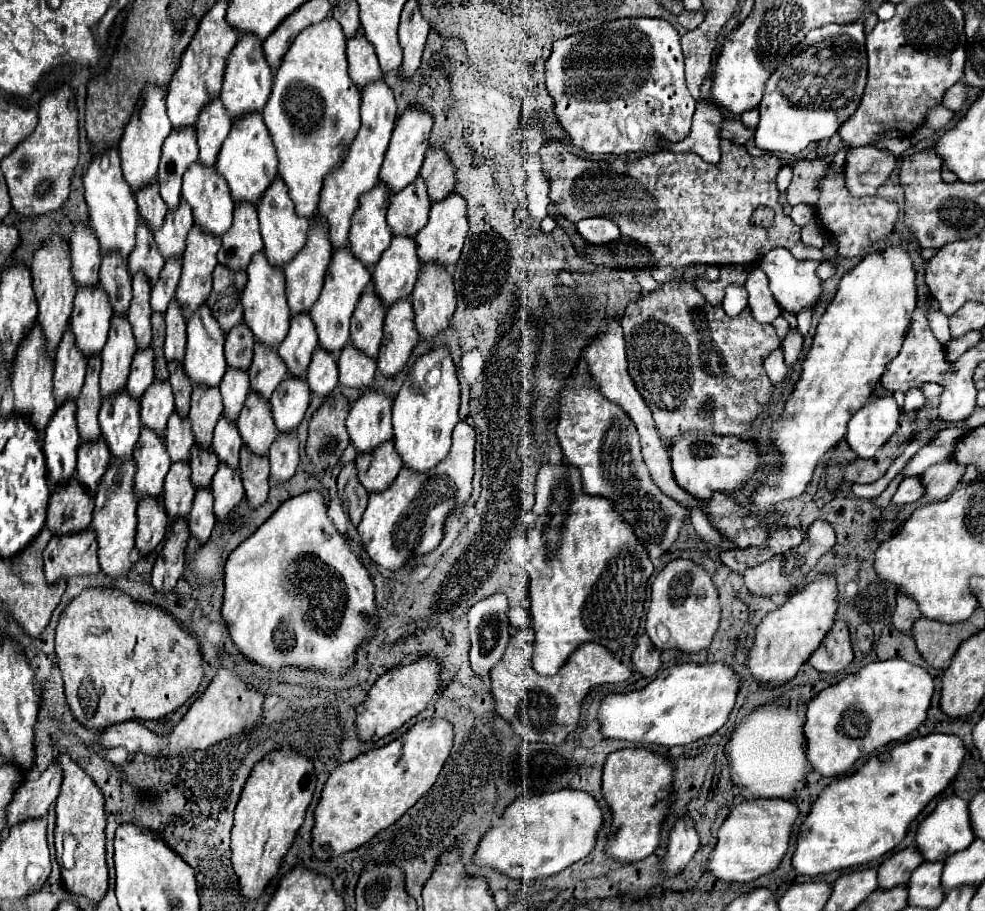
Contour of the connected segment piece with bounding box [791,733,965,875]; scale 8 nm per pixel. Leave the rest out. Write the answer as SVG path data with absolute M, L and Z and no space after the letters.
M931 733L925 737L909 739L891 751L879 753L877 757L871 757L859 771L855 771L849 777L837 779L831 785L827 785L817 801L813 803L809 815L805 817L797 843L793 853L793 869L799 875L821 875L831 871L841 871L853 865L863 865L873 859L879 859L881 855L889 853L893 847L897 847L911 821L923 811L923 807L937 797L957 775L961 761L965 755L965 747L961 739L955 735L943 735L943 733Z

